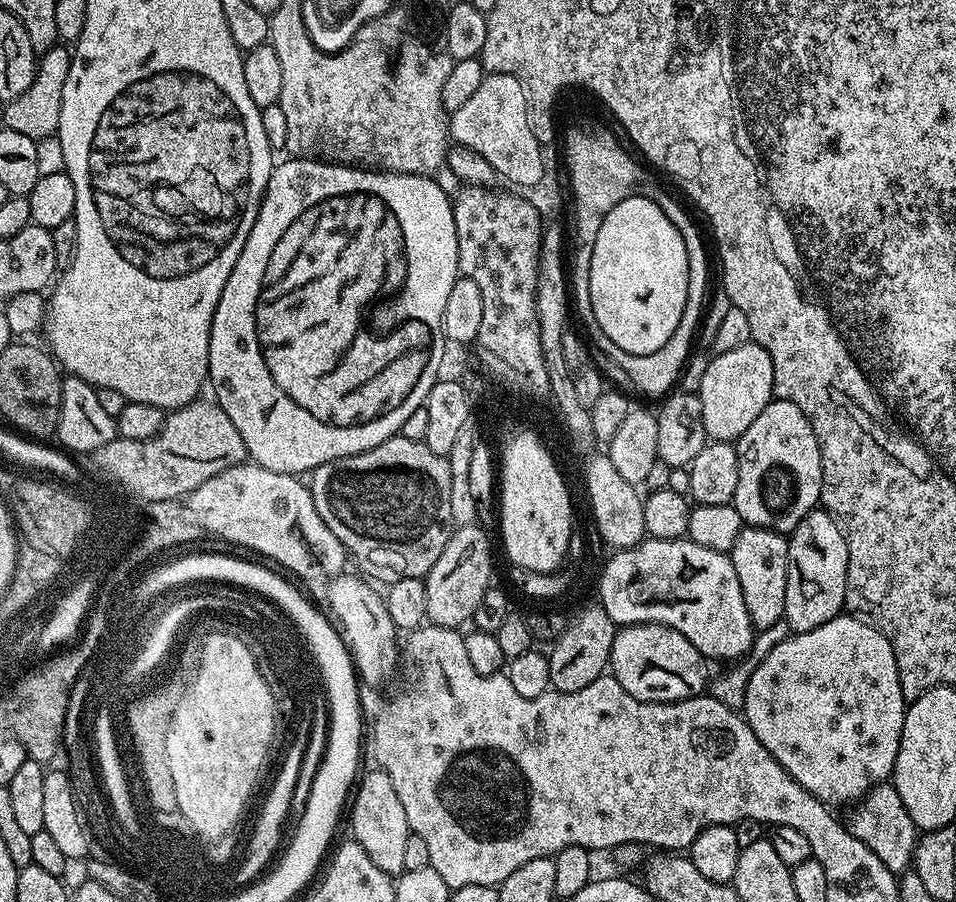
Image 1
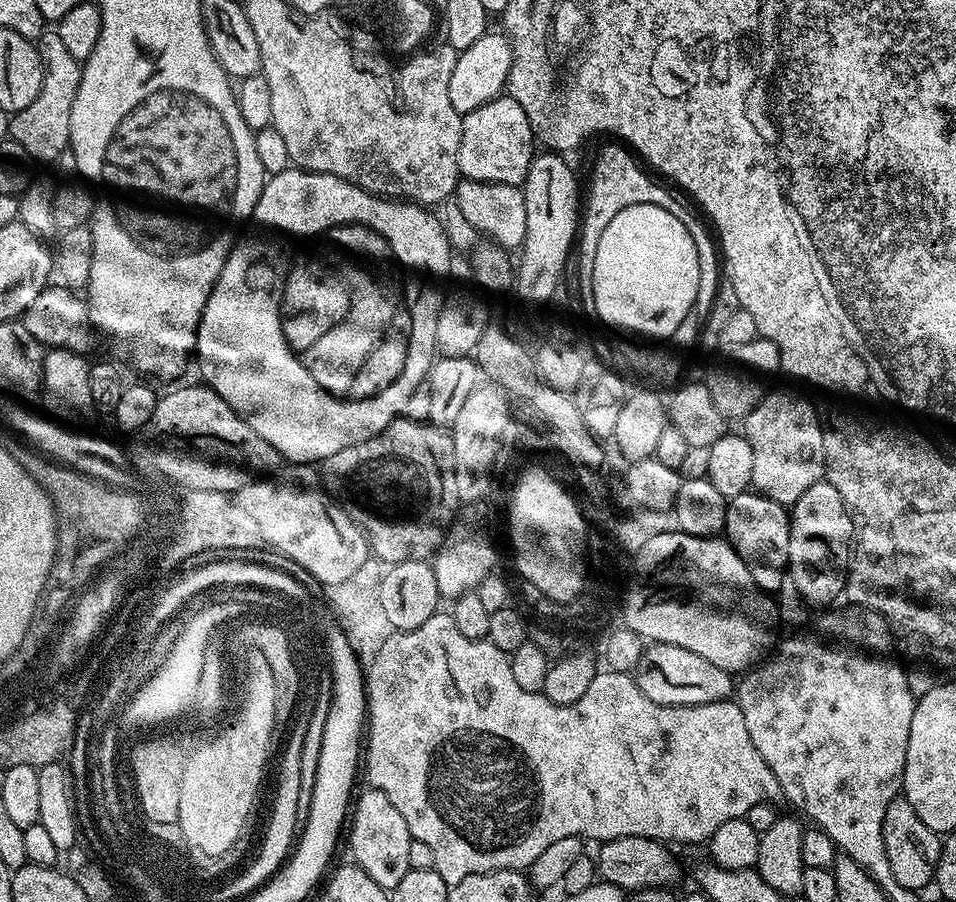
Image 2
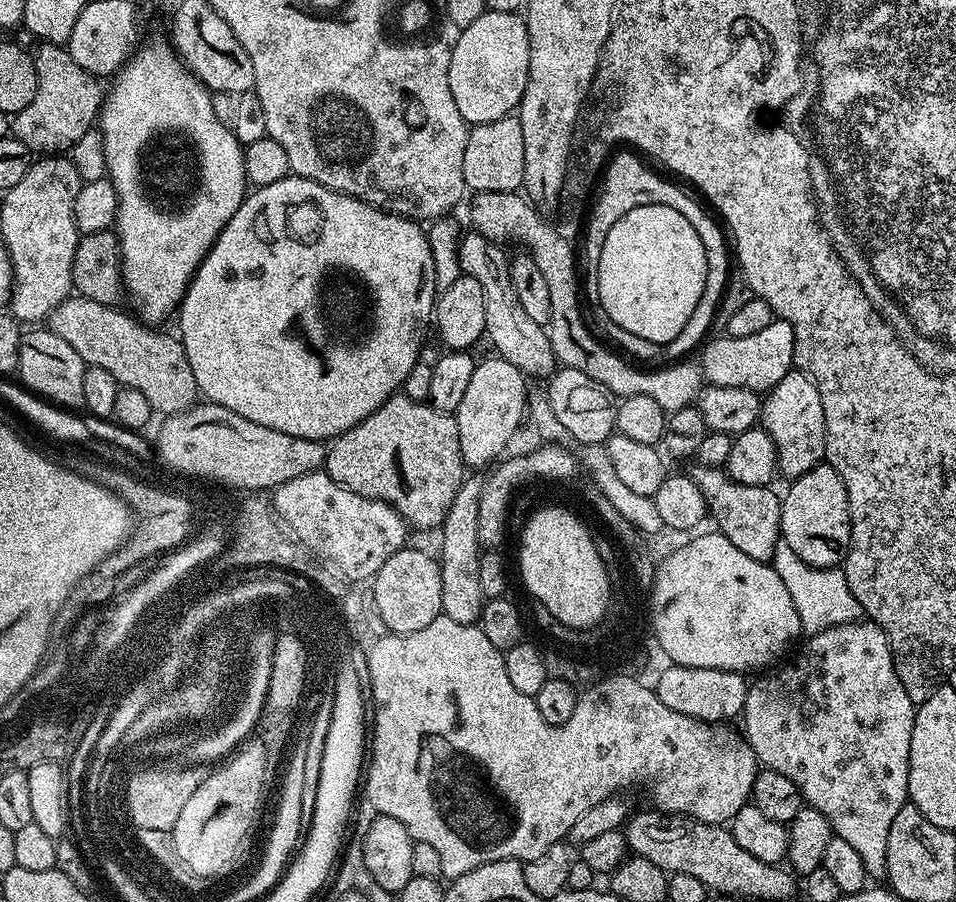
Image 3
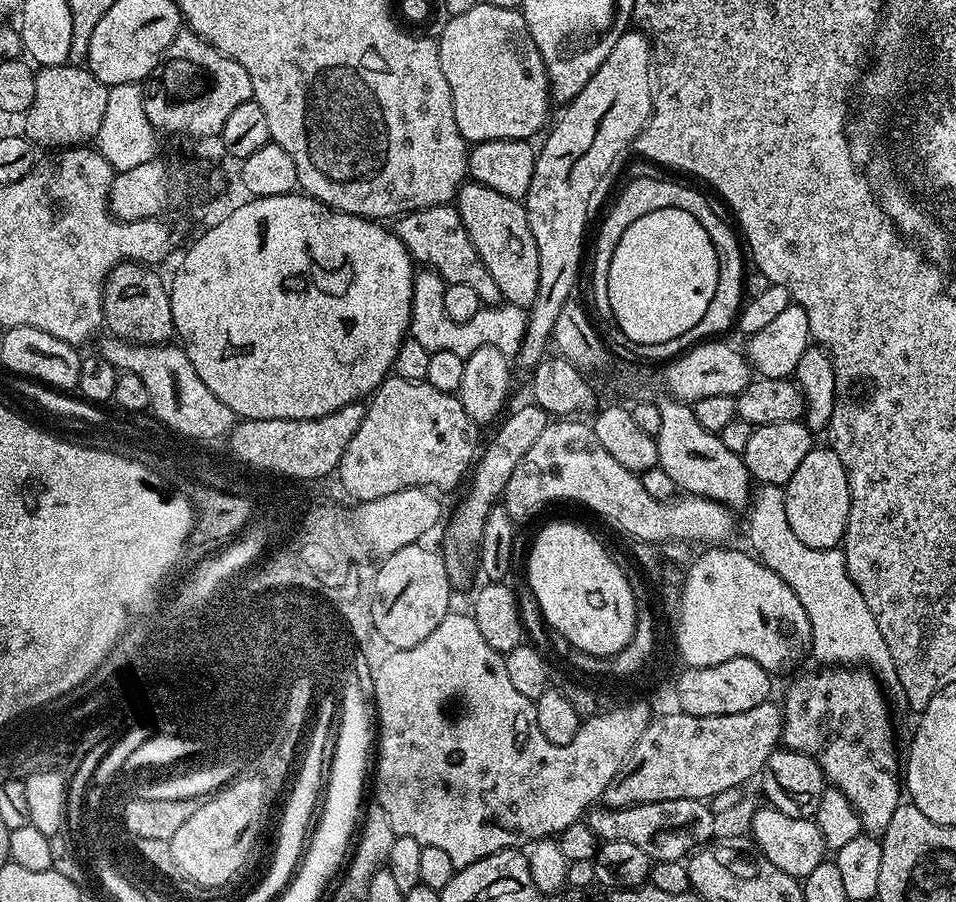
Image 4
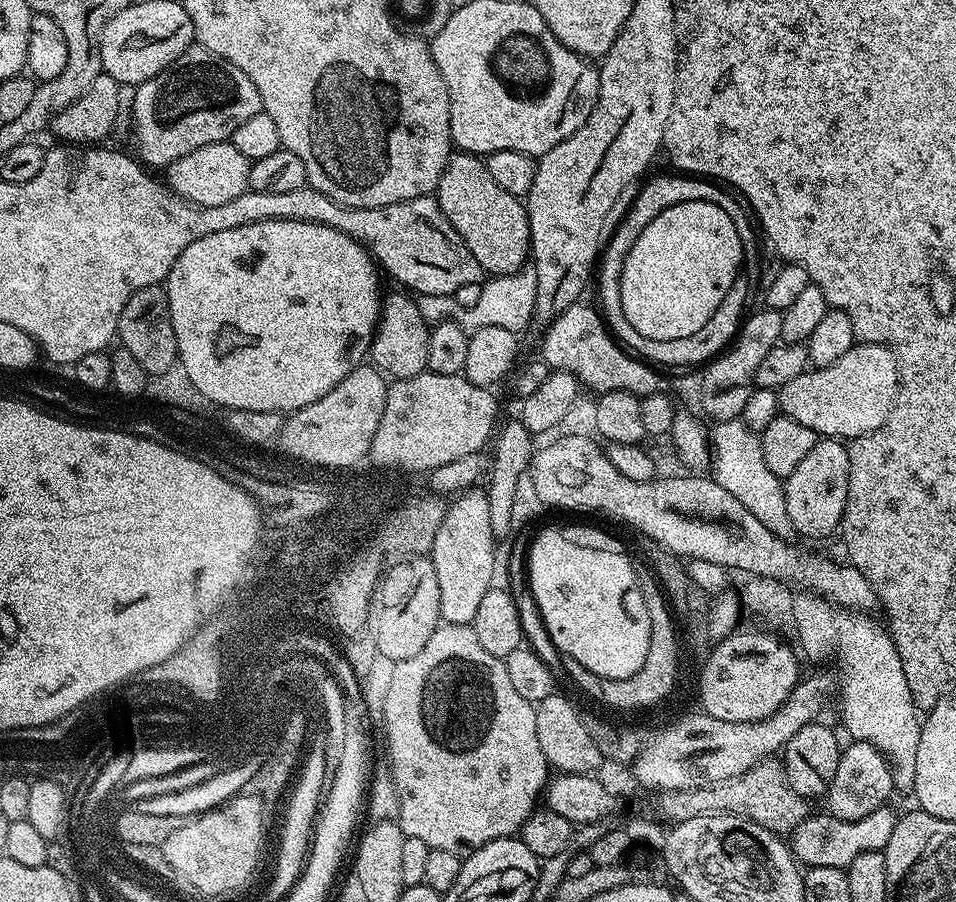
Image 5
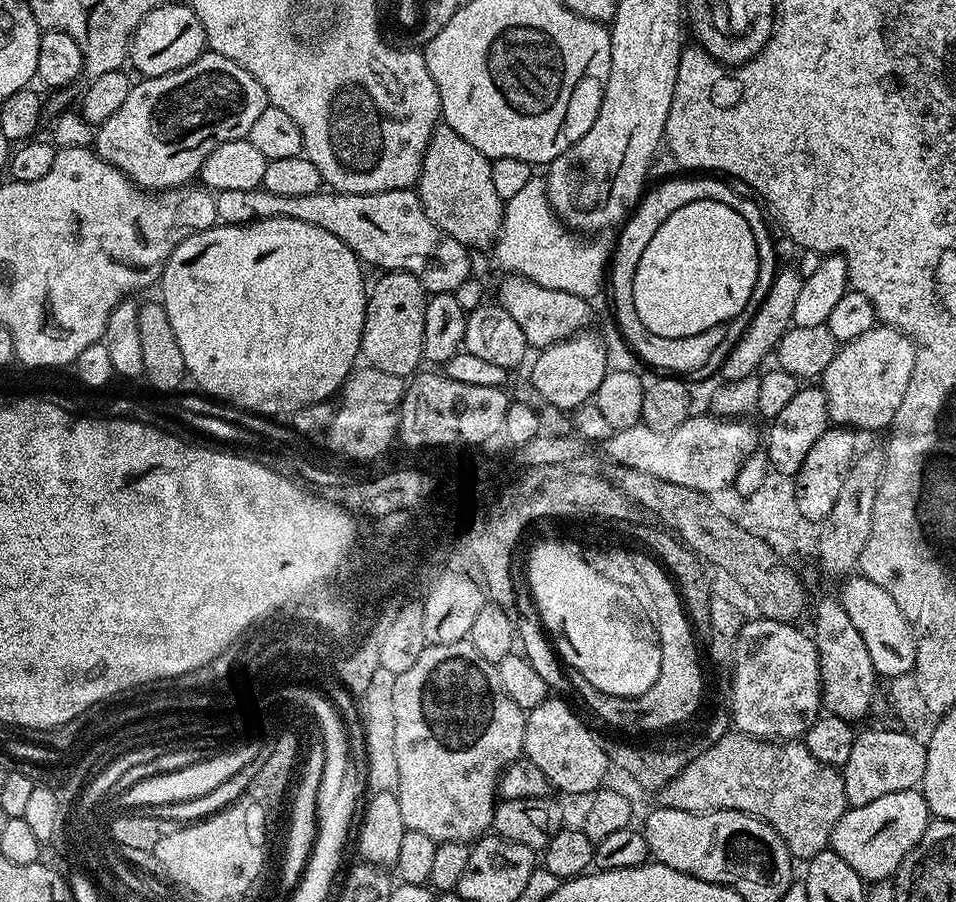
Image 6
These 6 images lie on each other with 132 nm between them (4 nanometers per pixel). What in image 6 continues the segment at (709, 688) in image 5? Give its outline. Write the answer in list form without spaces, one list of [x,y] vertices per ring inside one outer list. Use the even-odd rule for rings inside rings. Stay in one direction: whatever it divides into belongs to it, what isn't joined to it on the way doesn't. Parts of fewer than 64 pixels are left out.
[[[750,618],[743,621],[741,663],[736,675],[735,731],[777,742],[803,737],[822,712],[820,659],[816,641],[795,623]]]

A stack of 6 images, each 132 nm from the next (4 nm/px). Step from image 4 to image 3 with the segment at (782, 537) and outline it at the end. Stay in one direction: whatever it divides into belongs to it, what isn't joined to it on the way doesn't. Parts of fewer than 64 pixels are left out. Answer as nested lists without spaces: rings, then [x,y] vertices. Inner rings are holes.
[[[781,543],[774,550],[770,565],[782,578],[790,599],[798,612],[798,622],[801,623],[801,633],[813,636],[827,628],[833,628],[839,624],[853,624],[861,619],[862,613],[858,598],[850,594],[850,586],[846,582],[843,571],[839,567],[812,568],[790,546]]]

